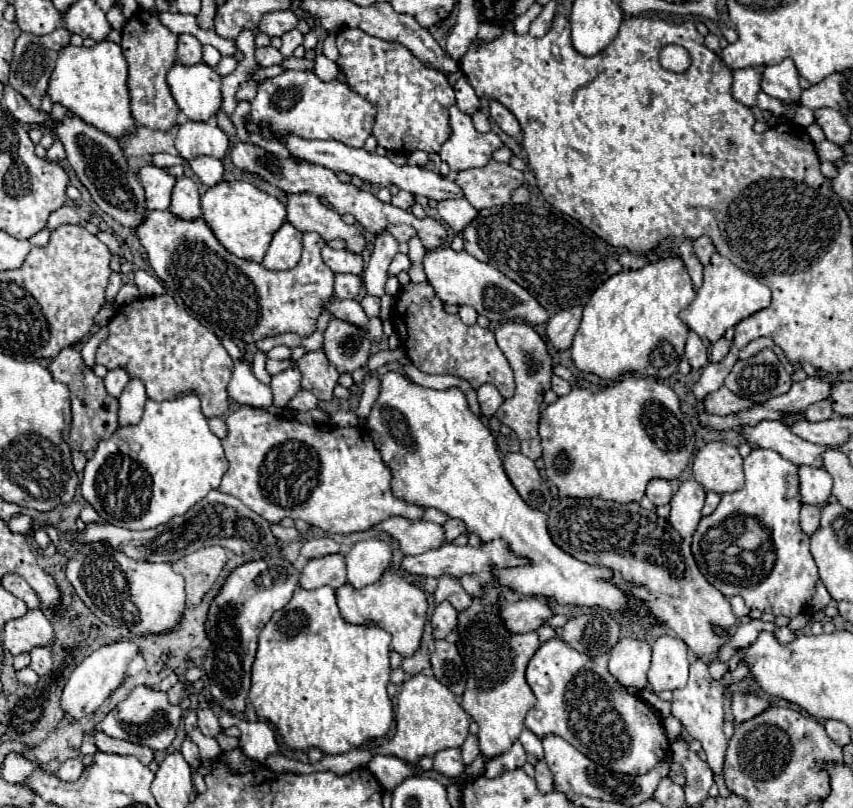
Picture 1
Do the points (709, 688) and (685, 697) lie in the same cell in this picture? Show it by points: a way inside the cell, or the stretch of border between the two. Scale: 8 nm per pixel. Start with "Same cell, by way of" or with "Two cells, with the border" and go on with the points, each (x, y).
Same cell, by way of (697, 694)

